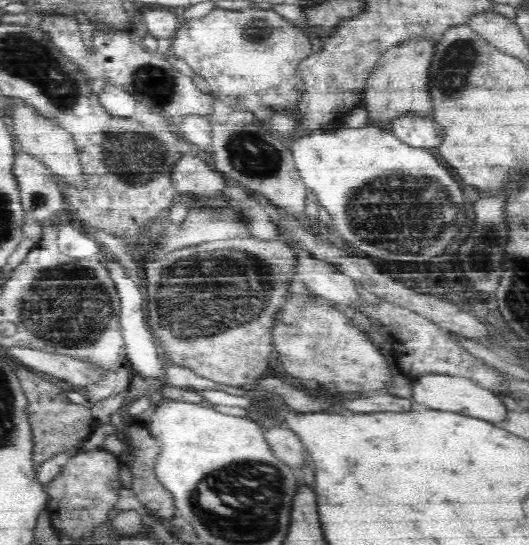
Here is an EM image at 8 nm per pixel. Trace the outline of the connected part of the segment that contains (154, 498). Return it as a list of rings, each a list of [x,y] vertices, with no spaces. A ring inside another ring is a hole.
[[[130,423],[127,435],[134,450],[134,461],[130,464],[133,474],[133,493],[148,511],[156,513],[156,519],[172,518],[176,511],[168,491],[157,481],[153,470],[153,460],[157,454],[157,442],[149,435],[143,423]]]

